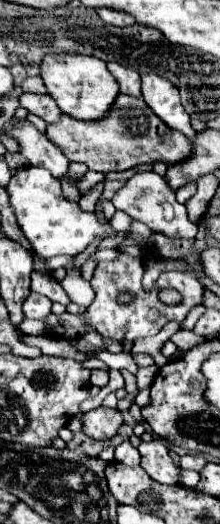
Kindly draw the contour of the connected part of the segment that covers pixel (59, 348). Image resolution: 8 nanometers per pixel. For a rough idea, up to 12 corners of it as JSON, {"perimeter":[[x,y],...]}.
{"perimeter":[[26,335],[22,341],[43,355],[76,361],[86,356],[68,341],[51,336]]}

